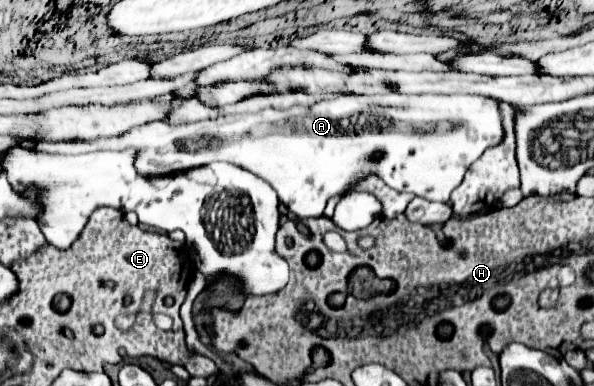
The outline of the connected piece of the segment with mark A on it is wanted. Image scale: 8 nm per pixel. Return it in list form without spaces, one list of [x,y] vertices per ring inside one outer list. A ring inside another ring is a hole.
[[[384,94],[384,96],[338,96],[326,102],[314,102],[310,106],[294,106],[288,110],[262,110],[256,114],[228,114],[214,120],[200,120],[192,124],[172,126],[168,122],[152,122],[142,128],[134,128],[118,138],[100,138],[92,142],[74,140],[60,144],[38,144],[36,148],[52,154],[82,154],[92,150],[124,150],[128,146],[140,148],[136,168],[142,176],[164,176],[170,172],[182,172],[198,168],[216,160],[232,162],[246,168],[272,184],[280,202],[298,218],[318,218],[324,212],[328,198],[344,196],[366,180],[370,172],[380,176],[390,188],[398,192],[410,192],[426,200],[448,202],[452,190],[460,186],[466,170],[476,162],[482,152],[496,146],[502,140],[502,120],[498,100],[484,96],[438,96],[438,94]],[[382,150],[382,162],[372,162],[370,156]]]

